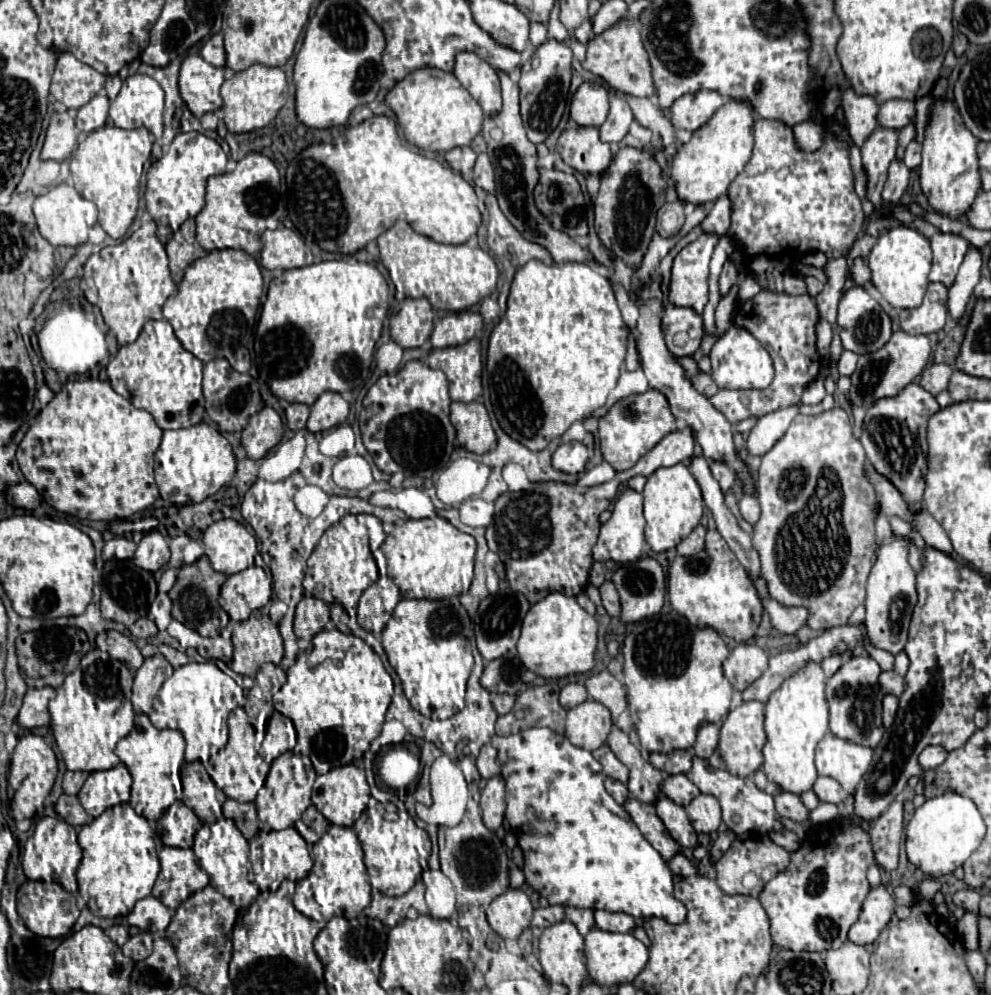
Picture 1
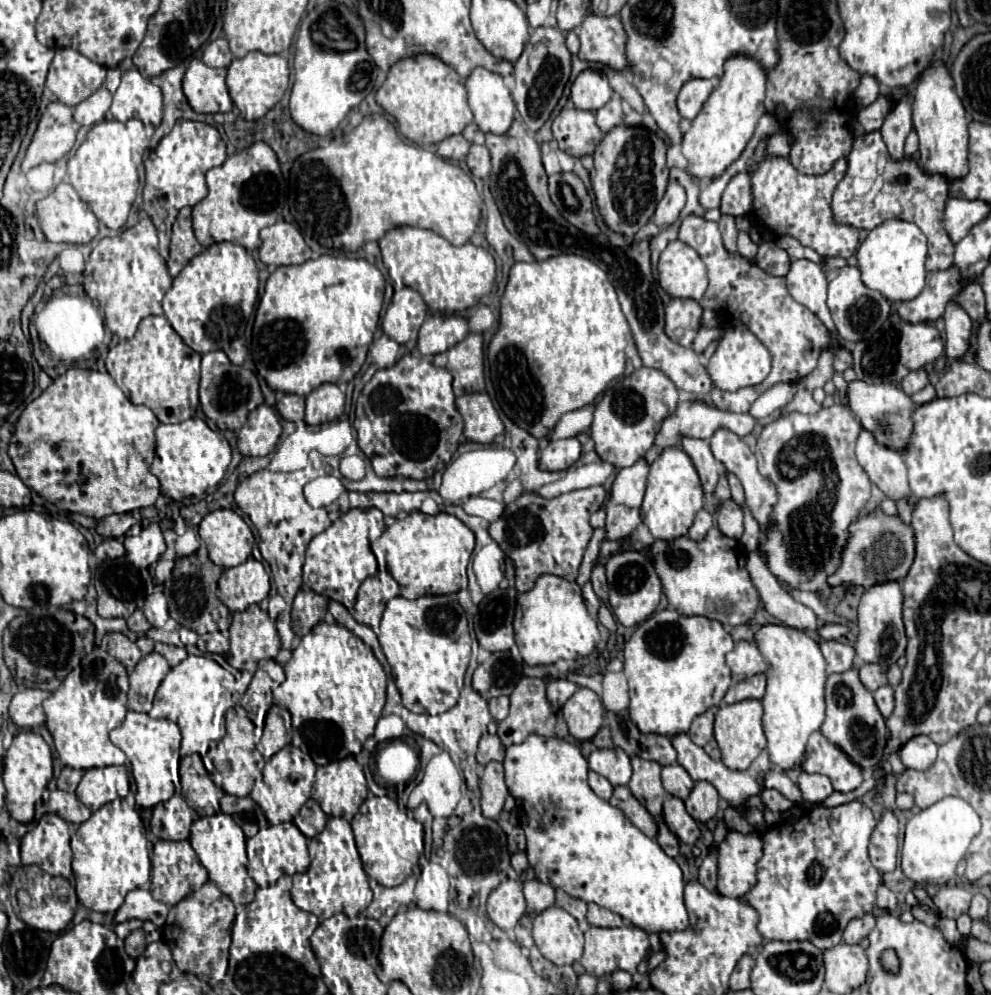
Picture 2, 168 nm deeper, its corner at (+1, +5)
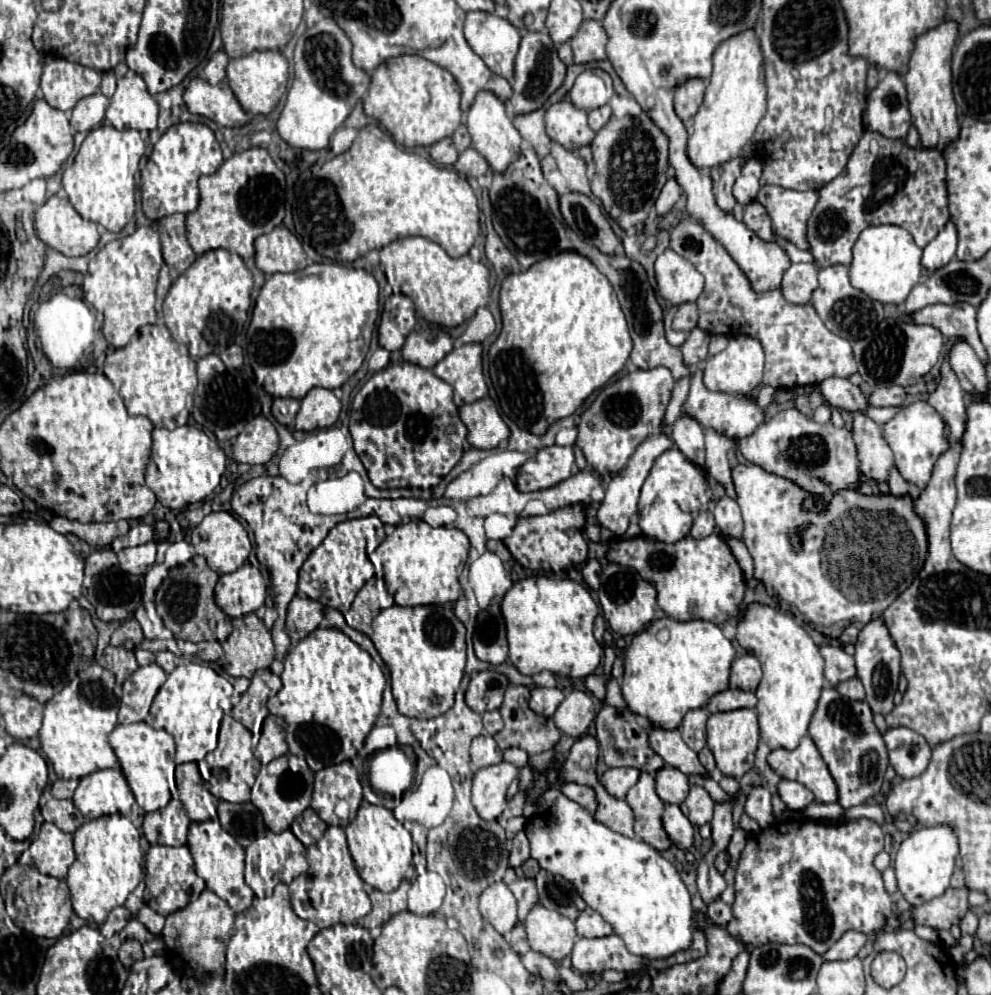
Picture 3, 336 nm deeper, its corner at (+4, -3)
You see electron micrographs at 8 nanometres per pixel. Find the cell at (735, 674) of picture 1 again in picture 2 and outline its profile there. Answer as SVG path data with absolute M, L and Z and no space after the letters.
M740 641L728 655L726 663L732 671L732 681L738 683L746 677L752 677L756 673L764 673L768 669L766 659L760 655L758 647L748 641Z

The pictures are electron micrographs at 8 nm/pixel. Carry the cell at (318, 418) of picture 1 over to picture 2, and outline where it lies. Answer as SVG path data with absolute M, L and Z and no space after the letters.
M324 383L306 395L306 417L308 425L322 425L338 419L344 413L344 393L334 383Z

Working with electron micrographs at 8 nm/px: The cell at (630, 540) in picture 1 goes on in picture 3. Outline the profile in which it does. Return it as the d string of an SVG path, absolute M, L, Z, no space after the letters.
M655 433L653 437L647 437L647 439L637 447L637 451L633 453L633 457L629 459L629 465L627 465L621 473L615 473L615 475L613 475L613 479L611 479L607 491L605 491L605 499L603 499L603 503L601 503L599 511L597 511L597 519L599 519L599 525L601 525L601 527L607 527L607 529L613 531L617 537L621 537L621 535L627 531L627 527L629 527L629 523L631 523L631 517L637 515L639 491L641 491L641 487L643 487L645 477L649 475L649 471L651 471L655 459L657 459L665 449L669 449L669 447L673 447L673 441L671 441L669 437L665 437L663 433Z

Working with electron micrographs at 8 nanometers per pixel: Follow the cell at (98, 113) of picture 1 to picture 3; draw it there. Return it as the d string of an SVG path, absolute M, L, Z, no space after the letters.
M95 93L93 97L85 97L81 99L71 115L71 127L75 131L81 133L89 133L93 127L101 125L101 121L105 119L105 111L107 111L109 99L103 93Z

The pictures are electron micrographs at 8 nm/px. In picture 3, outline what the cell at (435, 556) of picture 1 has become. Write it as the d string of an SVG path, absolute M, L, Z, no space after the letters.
M413 519L405 525L397 525L395 533L385 537L385 541L368 557L375 571L383 571L387 591L395 597L397 605L443 605L453 603L462 596L459 575L465 567L469 555L469 539L465 533L453 527L431 527L421 519Z

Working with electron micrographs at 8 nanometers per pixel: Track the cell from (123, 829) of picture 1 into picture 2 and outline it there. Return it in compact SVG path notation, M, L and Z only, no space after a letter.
M116 799L94 811L72 837L72 871L80 903L90 911L114 915L124 903L126 893L148 885L150 853L146 831L136 807L128 799Z

